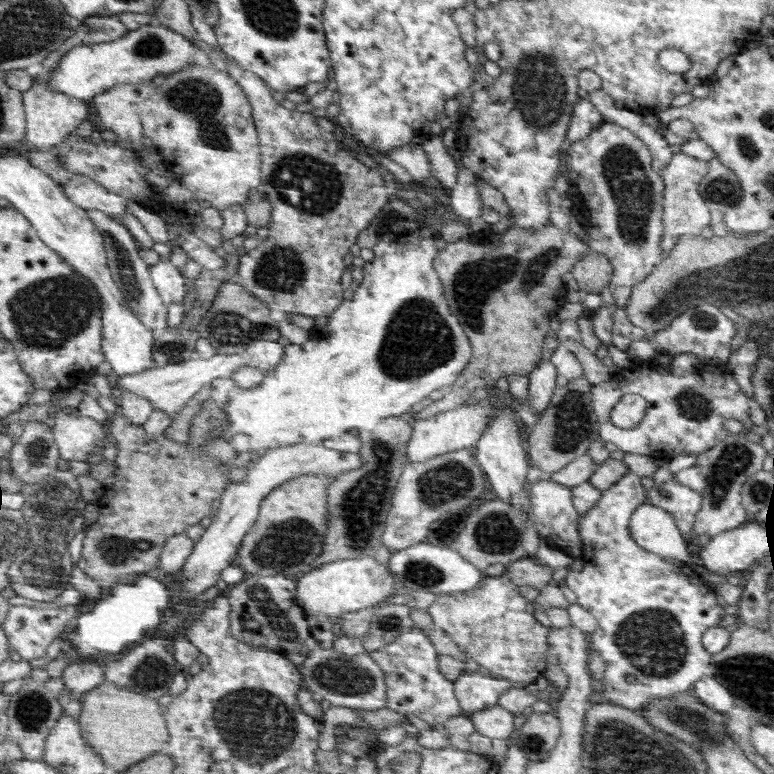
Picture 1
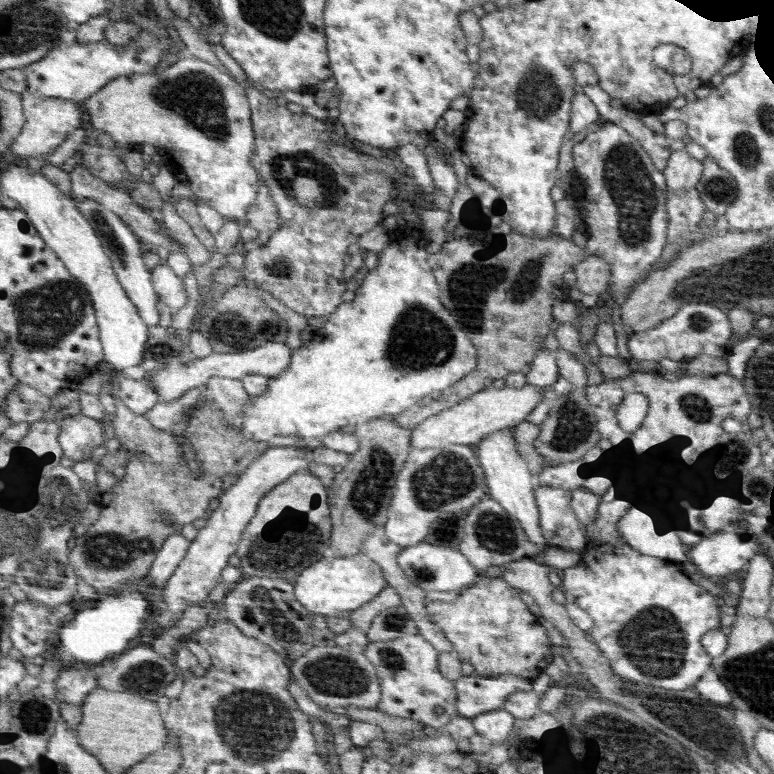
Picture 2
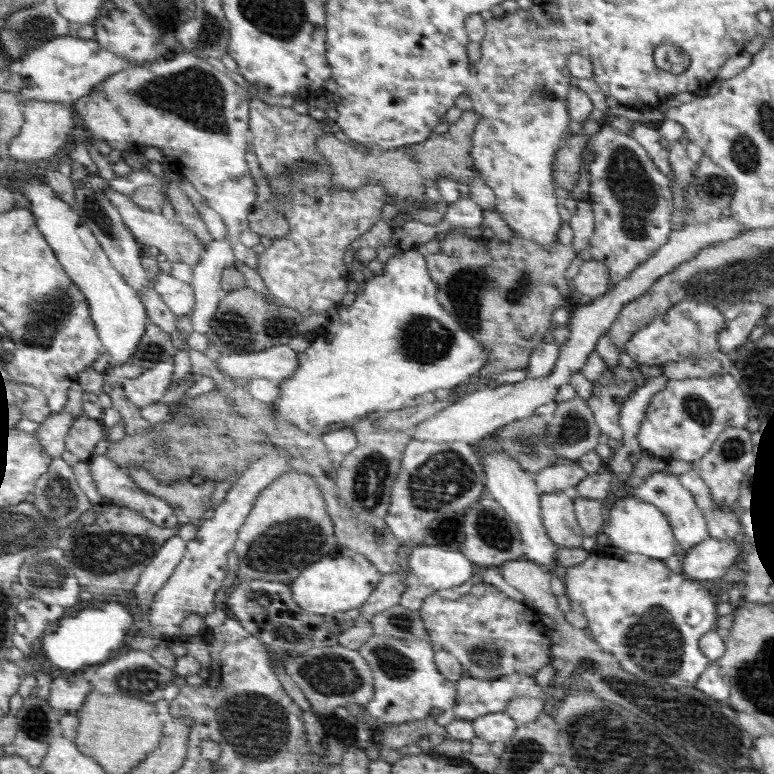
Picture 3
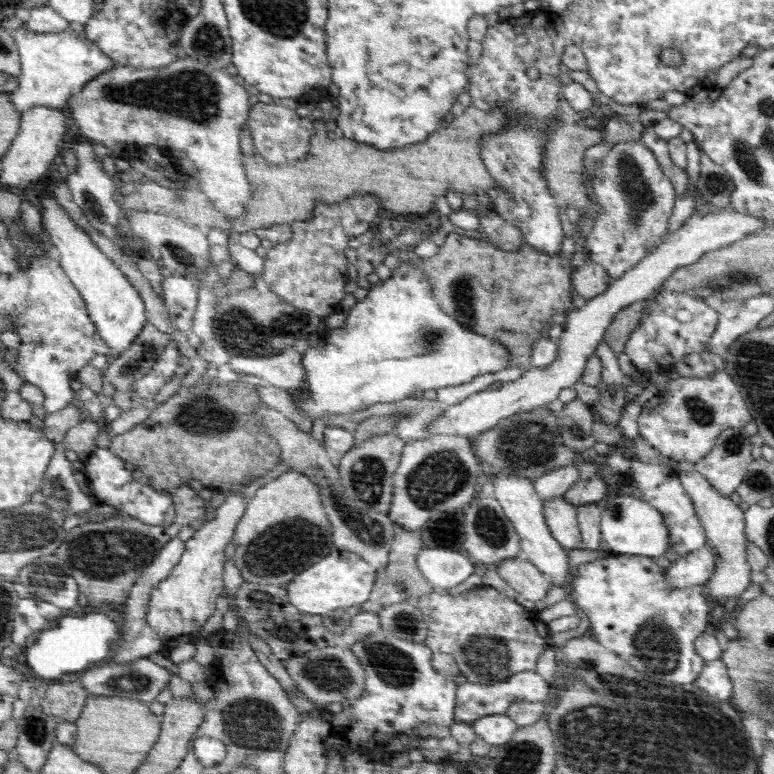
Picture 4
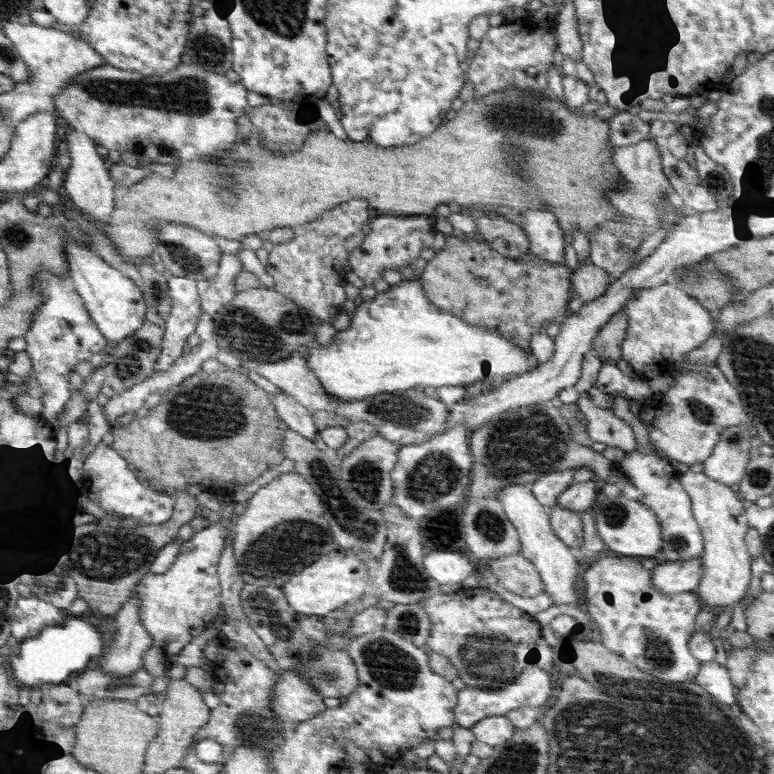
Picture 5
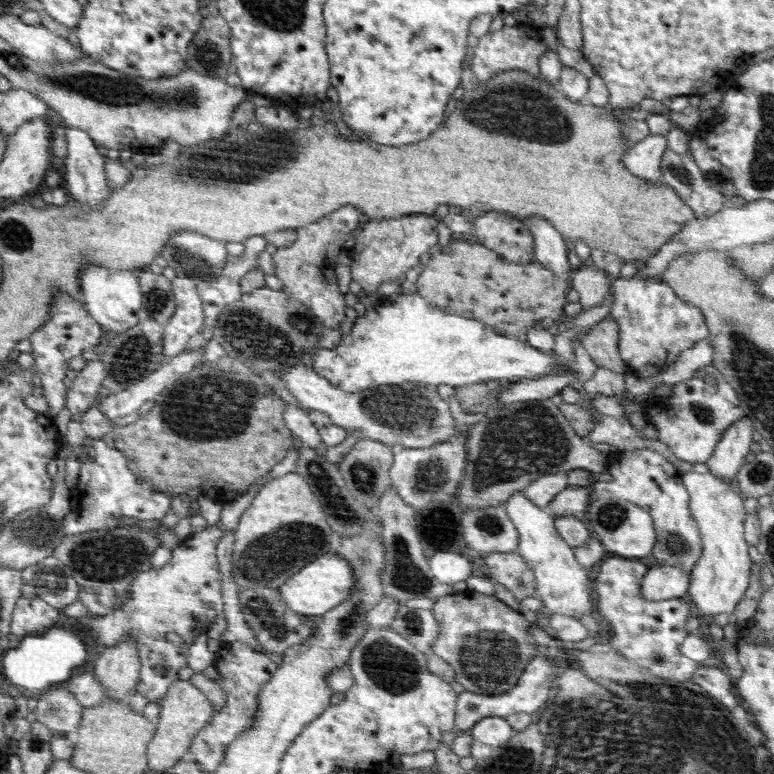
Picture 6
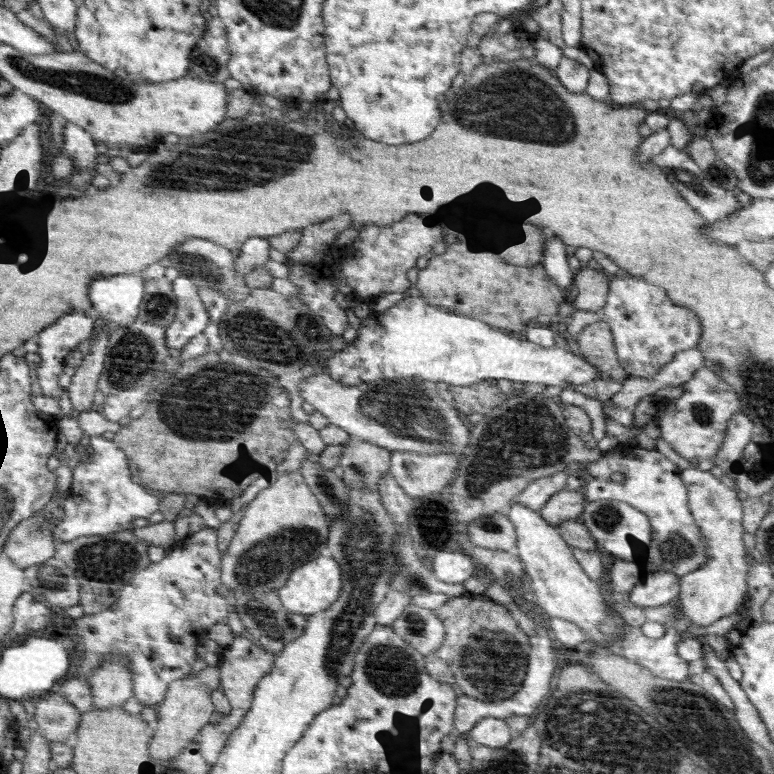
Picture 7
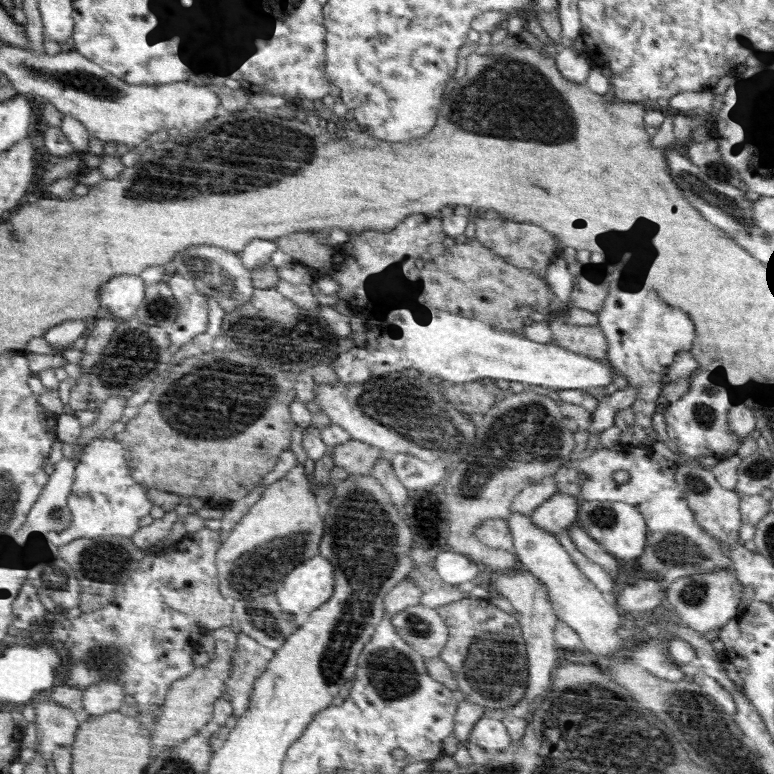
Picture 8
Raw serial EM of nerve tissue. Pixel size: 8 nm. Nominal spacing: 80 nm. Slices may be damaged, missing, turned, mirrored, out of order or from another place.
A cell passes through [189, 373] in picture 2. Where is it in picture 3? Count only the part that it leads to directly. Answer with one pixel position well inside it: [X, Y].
[276, 363]

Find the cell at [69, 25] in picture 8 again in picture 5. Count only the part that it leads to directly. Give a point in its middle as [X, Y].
[66, 3]

